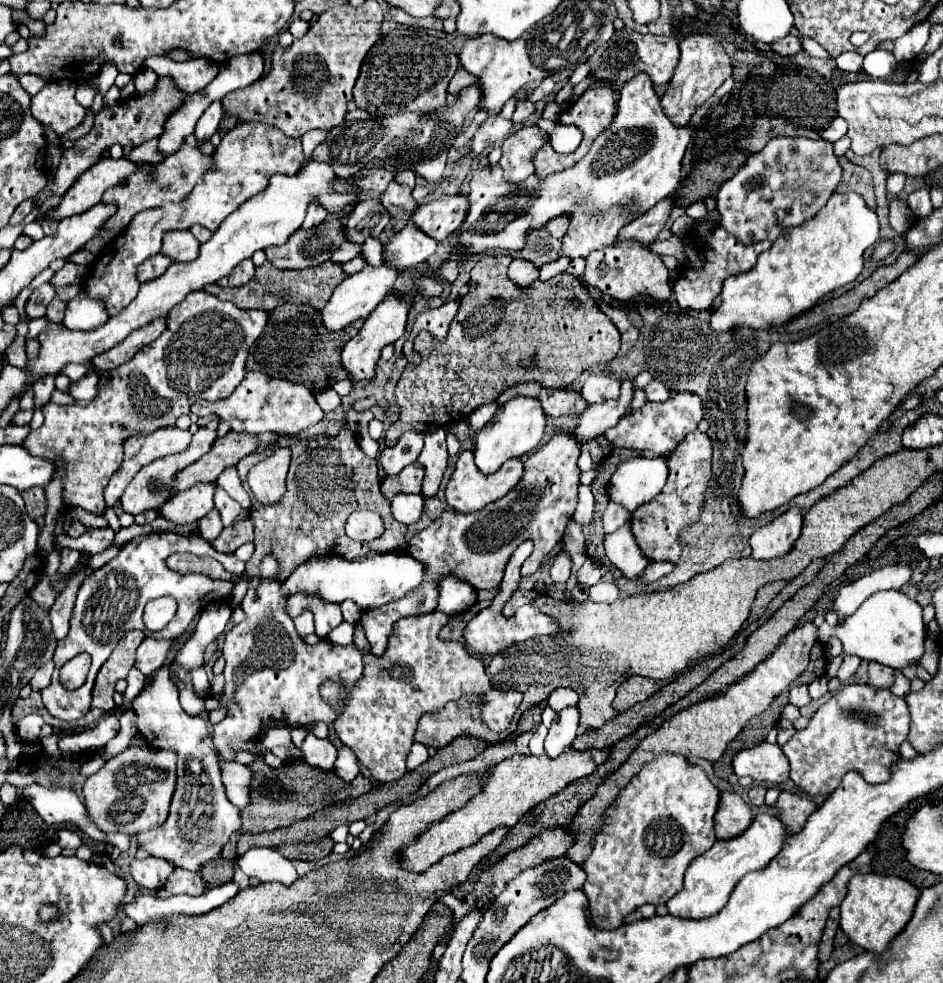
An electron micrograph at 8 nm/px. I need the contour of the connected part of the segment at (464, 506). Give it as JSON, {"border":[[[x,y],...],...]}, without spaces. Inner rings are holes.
{"border":[[[465,450],[459,454],[457,462],[455,462],[455,472],[451,474],[447,488],[445,488],[445,498],[449,502],[449,506],[453,506],[457,512],[477,512],[481,508],[485,508],[489,502],[495,502],[499,498],[503,498],[507,492],[513,490],[513,486],[521,480],[523,476],[523,462],[519,458],[513,458],[511,462],[505,462],[505,466],[501,466],[501,470],[497,474],[491,476],[483,476],[473,462],[473,452]]]}

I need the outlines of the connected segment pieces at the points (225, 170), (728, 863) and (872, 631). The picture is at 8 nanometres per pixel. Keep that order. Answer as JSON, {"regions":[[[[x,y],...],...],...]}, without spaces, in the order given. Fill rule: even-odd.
{"regions":[[[[239,122],[223,136],[221,146],[213,154],[213,158],[217,158],[217,170],[205,174],[201,186],[197,186],[197,190],[193,190],[193,194],[189,194],[185,202],[169,204],[155,210],[143,210],[133,218],[129,228],[103,250],[103,254],[95,262],[93,274],[85,282],[85,290],[95,298],[105,298],[111,316],[119,314],[137,296],[141,286],[135,276],[137,266],[161,250],[165,232],[185,230],[193,224],[201,224],[215,232],[233,210],[237,210],[251,196],[265,190],[269,178],[275,172],[297,174],[297,170],[307,164],[301,148],[301,138],[289,138],[275,126],[265,126],[261,122]]],[[[757,814],[753,824],[737,838],[733,840],[717,840],[711,850],[697,856],[687,872],[685,872],[685,884],[683,890],[667,900],[669,914],[675,918],[691,918],[701,920],[715,916],[729,900],[729,894],[733,892],[737,880],[741,880],[747,872],[765,868],[783,848],[785,840],[789,838],[785,826],[781,826],[781,820],[771,814]]],[[[885,590],[869,596],[853,616],[843,624],[831,626],[827,621],[819,625],[818,641],[827,644],[829,638],[838,637],[843,642],[843,653],[829,657],[826,663],[828,677],[836,677],[844,655],[855,655],[867,662],[879,662],[893,670],[905,670],[917,664],[925,652],[925,622],[921,616],[921,606],[907,594],[897,590]],[[829,625],[829,626],[828,626]]]]}

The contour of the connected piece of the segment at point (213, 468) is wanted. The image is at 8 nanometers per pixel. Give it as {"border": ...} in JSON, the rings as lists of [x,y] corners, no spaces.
{"border":[[[229,432],[225,438],[219,438],[213,444],[213,450],[209,450],[209,454],[205,454],[203,458],[199,458],[197,464],[181,470],[181,474],[177,476],[177,490],[189,490],[197,482],[215,484],[219,474],[227,466],[237,466],[237,462],[253,454],[257,446],[259,446],[257,436]]]}

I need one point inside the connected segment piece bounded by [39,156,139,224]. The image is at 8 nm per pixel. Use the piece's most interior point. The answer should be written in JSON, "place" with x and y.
{"place":[87,191]}

